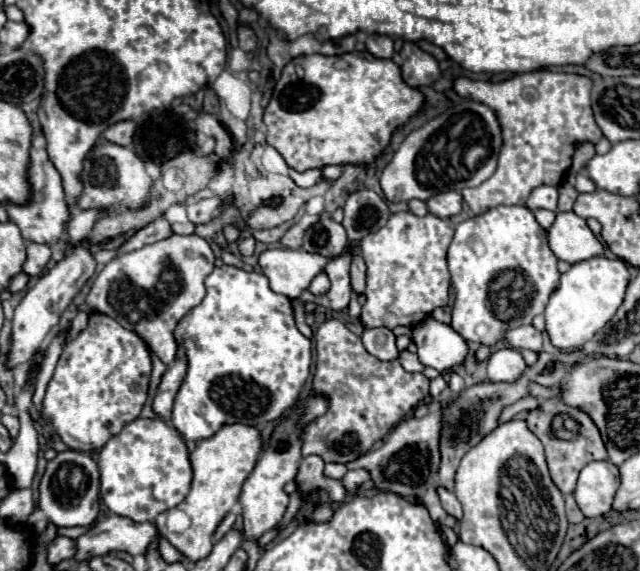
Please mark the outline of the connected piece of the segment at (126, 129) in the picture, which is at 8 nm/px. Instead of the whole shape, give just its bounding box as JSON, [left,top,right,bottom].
[103,122,135,146]

